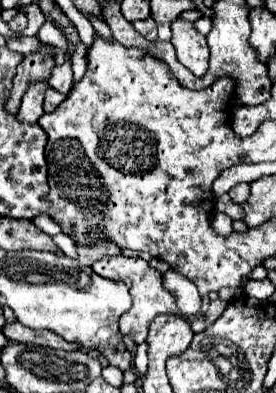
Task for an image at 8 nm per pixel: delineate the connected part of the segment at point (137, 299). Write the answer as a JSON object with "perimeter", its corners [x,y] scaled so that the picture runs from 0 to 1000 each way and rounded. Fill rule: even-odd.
{"perimeter":[[[457,651],[370,656],[333,672],[333,687],[355,702],[377,702],[377,707],[420,712],[420,718],[449,718],[464,728],[464,743],[478,753],[478,784],[464,794],[449,794],[449,804],[435,804],[435,845],[478,855],[478,865],[493,875],[514,875],[529,865],[536,830],[572,799],[652,799],[652,789],[638,784],[630,753],[609,738],[594,738],[594,728],[587,728],[587,697],[565,692],[558,682],[543,682],[536,667],[522,667],[514,656],[457,656]]]}

